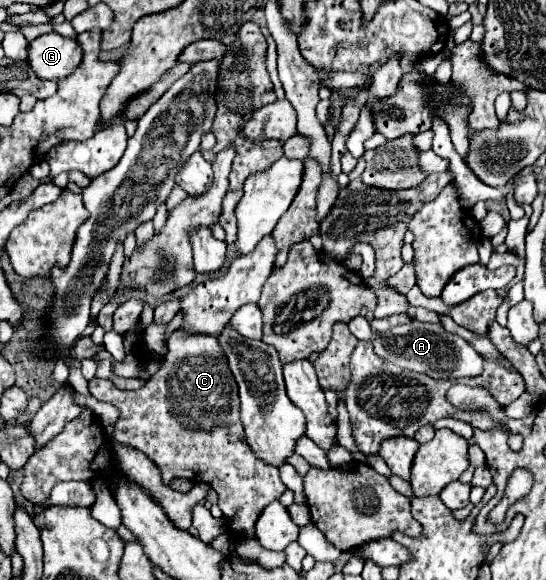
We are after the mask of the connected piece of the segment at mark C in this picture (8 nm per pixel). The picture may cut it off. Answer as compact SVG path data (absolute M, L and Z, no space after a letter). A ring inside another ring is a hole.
M173 332L167 342L167 356L163 368L147 380L141 390L123 392L111 380L93 378L89 382L89 392L103 402L111 402L119 408L121 418L115 424L113 440L121 446L135 448L143 452L155 466L161 470L163 484L167 486L173 478L187 478L187 474L195 474L195 482L205 482L215 488L219 496L219 508L227 518L229 532L233 536L255 538L255 522L263 508L281 498L285 492L285 484L279 478L277 468L269 468L269 464L261 464L249 452L249 444L245 444L245 432L239 418L239 392L237 382L229 370L225 350L219 340L213 336L181 336L181 332Z

